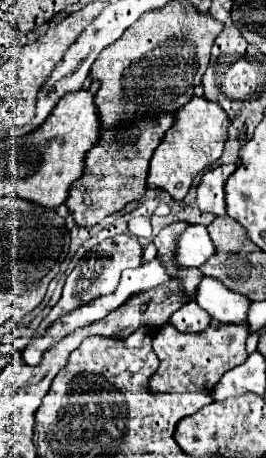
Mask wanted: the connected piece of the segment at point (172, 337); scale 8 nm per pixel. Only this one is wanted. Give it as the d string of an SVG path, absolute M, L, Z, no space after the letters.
M214 319L202 333L180 333L172 325L164 325L152 343L154 353L160 359L160 369L150 379L150 391L210 391L230 367L248 359L244 349L246 337L248 329L244 325L222 325Z

